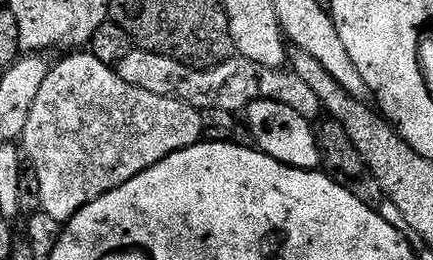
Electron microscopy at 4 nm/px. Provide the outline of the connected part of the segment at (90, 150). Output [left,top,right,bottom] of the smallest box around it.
[22,51,204,223]

